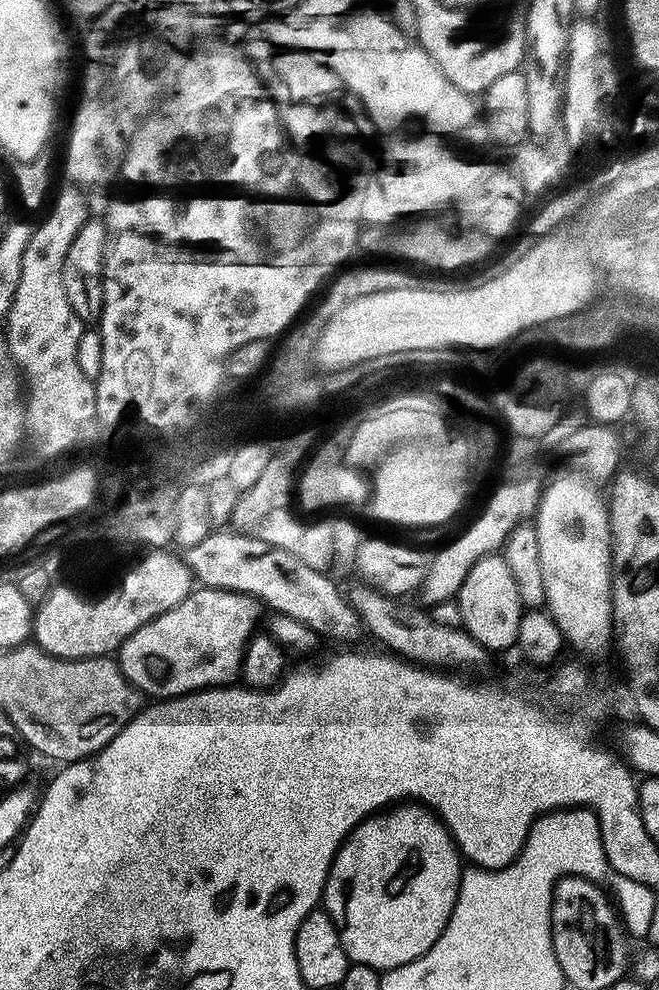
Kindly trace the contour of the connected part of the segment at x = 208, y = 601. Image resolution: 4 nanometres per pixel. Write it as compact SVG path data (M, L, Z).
M197 587L182 602L178 602L178 606L166 610L166 614L154 618L130 634L130 638L118 650L120 669L125 678L145 697L175 698L206 688L231 685L241 675L244 652L257 631L256 623L260 620L260 612L262 613L262 605L252 596L217 588Z

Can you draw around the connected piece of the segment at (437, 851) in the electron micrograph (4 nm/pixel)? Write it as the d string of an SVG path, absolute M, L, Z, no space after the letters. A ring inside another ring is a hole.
M404 802L399 806L389 807L385 811L377 812L375 816L368 817L368 819L362 821L344 839L344 845L336 852L334 862L330 866L330 874L326 878L326 886L324 887L324 895L322 897L322 908L334 922L338 934L342 938L342 946L346 950L346 954L351 963L361 964L362 966L372 967L377 970L406 966L410 962L417 960L422 954L426 954L430 950L430 946L434 946L434 942L438 942L442 930L446 930L446 926L450 922L452 911L456 905L456 899L460 893L461 875L462 857L456 847L455 840L453 840L447 828L444 827L439 816L433 814L429 809L421 806L419 803Z

